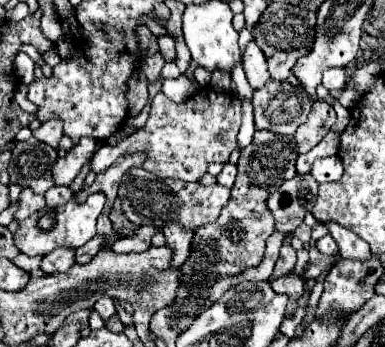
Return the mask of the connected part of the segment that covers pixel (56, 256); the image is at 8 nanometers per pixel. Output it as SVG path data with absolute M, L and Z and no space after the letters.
M58 247L58 249L54 249L52 253L48 253L42 259L40 269L46 275L50 275L50 273L64 273L64 271L68 271L74 265L74 261L76 261L76 255L74 253L76 251L70 249L70 247Z

